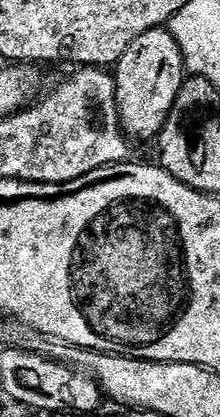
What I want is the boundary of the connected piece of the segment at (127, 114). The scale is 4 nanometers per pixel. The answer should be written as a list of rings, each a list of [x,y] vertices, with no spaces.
[[[168,27],[139,34],[139,38],[131,42],[127,54],[123,54],[123,58],[117,61],[115,79],[117,108],[126,135],[134,141],[160,137],[161,127],[167,122],[175,98],[181,93],[181,83],[187,79],[185,59],[181,57],[179,42],[175,42]]]

